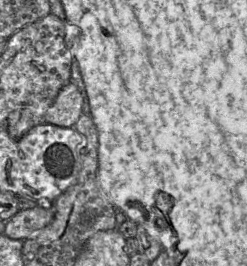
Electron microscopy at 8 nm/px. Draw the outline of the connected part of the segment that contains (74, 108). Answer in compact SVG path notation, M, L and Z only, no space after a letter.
M71 81L58 93L44 115L44 123L73 127L83 114L83 98L78 87Z

